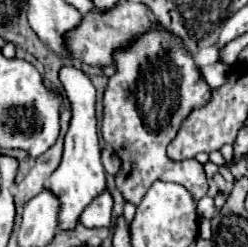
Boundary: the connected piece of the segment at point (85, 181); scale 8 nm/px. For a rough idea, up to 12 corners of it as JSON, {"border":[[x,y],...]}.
{"border":[[82,69],[60,81],[72,103],[64,157],[48,189],[58,197],[58,229],[106,189],[94,101]]}

